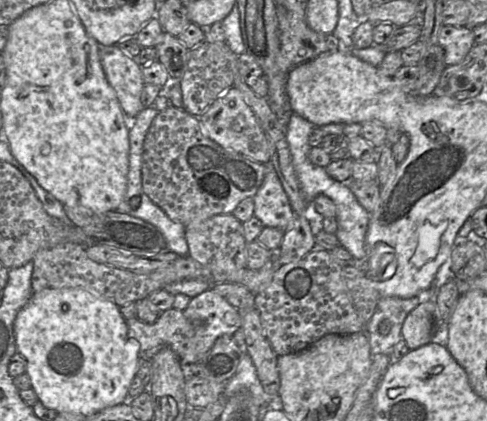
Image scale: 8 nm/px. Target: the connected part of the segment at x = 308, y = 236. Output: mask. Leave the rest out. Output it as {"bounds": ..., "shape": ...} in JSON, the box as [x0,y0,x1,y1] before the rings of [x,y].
{"bounds":[276,215,315,265],"shape":[[[294,215],[292,222],[286,228],[281,246],[276,252],[280,265],[297,261],[312,251],[315,237],[310,223],[304,216]]]}

